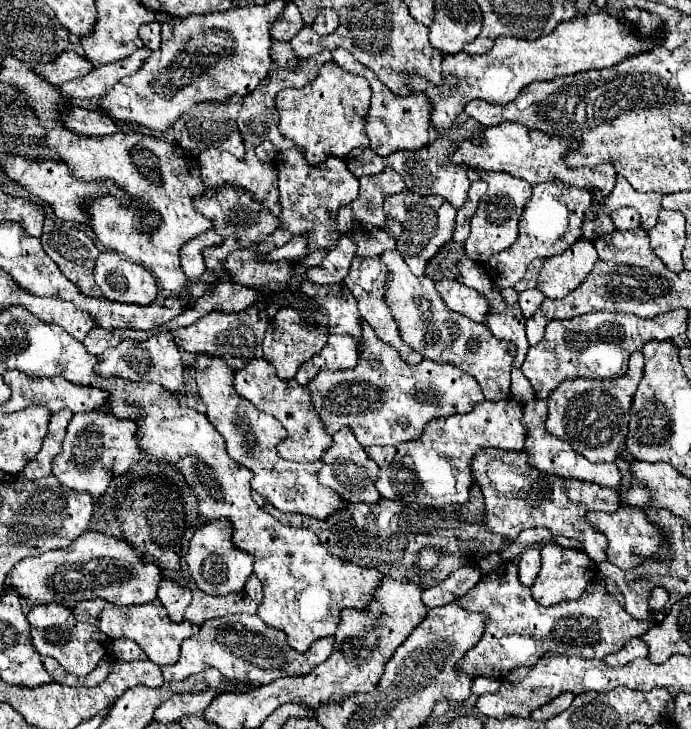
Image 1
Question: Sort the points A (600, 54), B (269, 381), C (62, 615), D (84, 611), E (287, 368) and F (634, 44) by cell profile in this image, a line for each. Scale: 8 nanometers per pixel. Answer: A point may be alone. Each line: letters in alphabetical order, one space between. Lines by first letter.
A F
B
C
D
E

